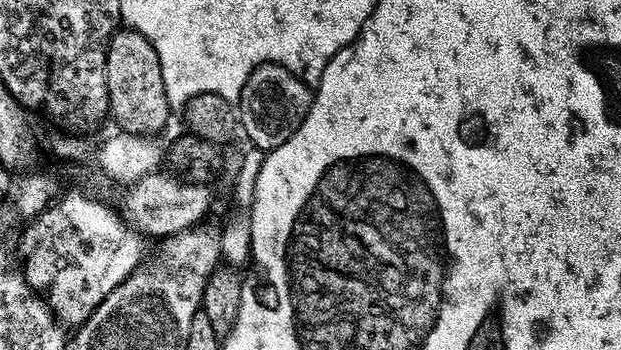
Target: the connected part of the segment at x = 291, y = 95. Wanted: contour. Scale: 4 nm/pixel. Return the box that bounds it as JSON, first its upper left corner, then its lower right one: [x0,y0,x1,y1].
[235,62,314,152]

